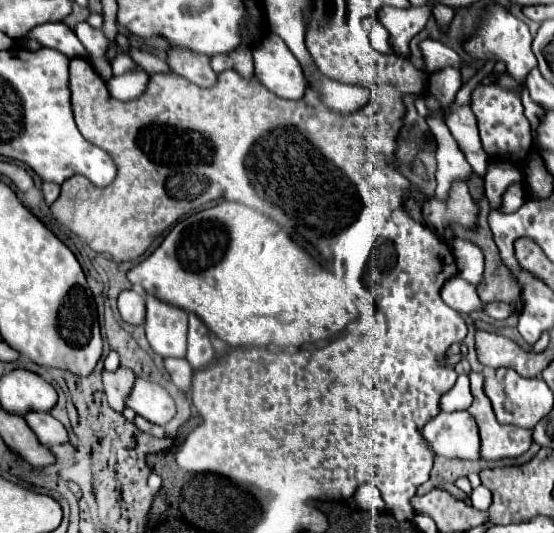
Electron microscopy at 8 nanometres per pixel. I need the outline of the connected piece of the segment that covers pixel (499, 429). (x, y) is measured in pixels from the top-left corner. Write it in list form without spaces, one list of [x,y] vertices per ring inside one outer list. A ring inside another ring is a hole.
[[[470,372],[470,386],[474,402],[468,412],[474,416],[478,430],[480,430],[480,456],[484,460],[502,460],[502,458],[516,458],[524,454],[532,444],[532,430],[518,428],[512,424],[496,422],[492,412],[490,400],[484,394],[484,376]]]

